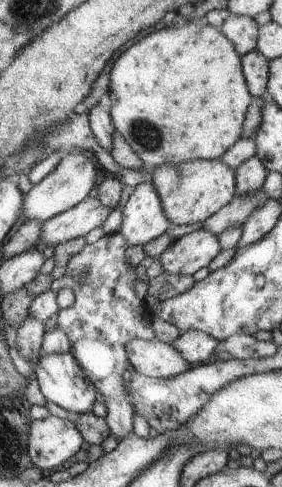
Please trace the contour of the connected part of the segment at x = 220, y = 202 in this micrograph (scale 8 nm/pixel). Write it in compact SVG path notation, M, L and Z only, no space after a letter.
M220 160L164 164L153 171L152 184L159 195L163 212L172 226L203 222L234 199L237 193L235 170Z

